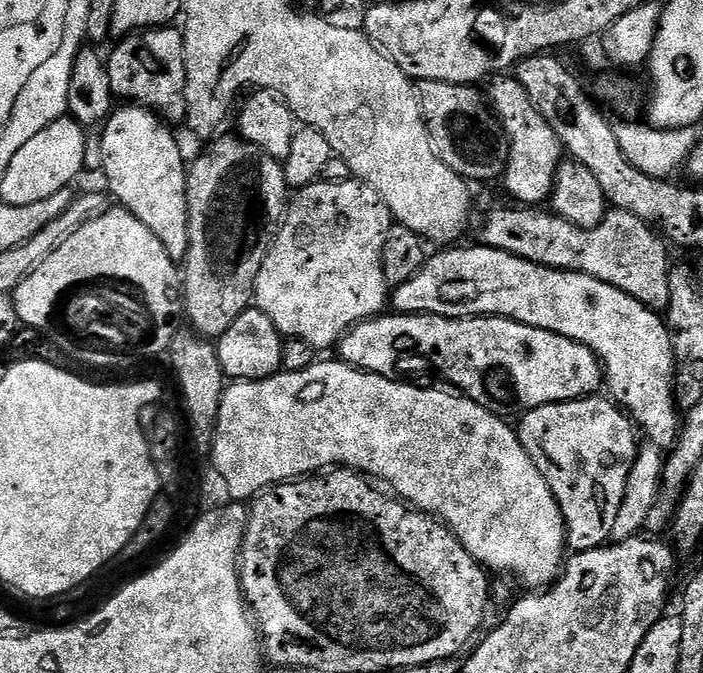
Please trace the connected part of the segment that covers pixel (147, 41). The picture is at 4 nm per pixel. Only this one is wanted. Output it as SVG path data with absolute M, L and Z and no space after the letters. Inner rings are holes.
M165 26L162 28L146 28L142 32L134 32L131 36L123 37L120 44L112 53L107 53L106 63L110 74L110 86L113 97L131 102L141 108L150 108L157 116L165 121L183 121L188 114L186 106L186 62L184 61L184 33L179 27Z

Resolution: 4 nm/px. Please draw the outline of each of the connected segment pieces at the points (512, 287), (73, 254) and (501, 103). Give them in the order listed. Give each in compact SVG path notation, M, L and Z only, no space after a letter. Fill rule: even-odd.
M482 242L477 243L475 246L477 248L456 248L460 246L452 246L447 250L437 251L440 252L437 256L429 255L427 259L425 259L424 265L418 270L418 274L414 274L414 278L410 278L410 282L402 282L401 284L395 285L394 291L390 296L391 307L396 307L393 309L395 309L397 313L407 314L409 316L445 316L446 318L458 318L459 320L468 320L472 316L505 316L508 320L517 320L519 324L534 326L542 330L550 330L554 334L562 334L566 338L570 338L574 342L586 346L600 360L600 367L604 370L606 392L607 388L609 392L607 392L607 395L627 413L633 425L642 433L643 439L647 441L647 443L655 446L655 448L661 450L671 449L672 445L676 443L676 437L682 423L682 416L677 409L676 399L674 397L676 359L672 353L673 333L668 331L665 317L659 312L650 311L642 302L630 298L630 294L626 294L622 290L618 290L598 278L590 278L584 272L563 272L560 268L547 268L541 264L523 260L520 256L510 254L506 250L488 248Z
M112 206L109 212L101 216L85 219L81 228L69 231L64 241L59 244L38 266L30 273L15 290L14 299L18 318L25 329L35 330L39 324L48 320L48 312L52 312L52 304L56 304L56 296L72 284L72 280L110 280L110 270L122 272L126 280L168 280L168 312L174 310L174 296L182 286L182 272L177 261L170 258L166 246L134 218L125 208Z
M497 75L488 86L486 99L508 135L508 165L502 177L502 185L517 200L513 200L517 205L543 205L540 203L543 200L545 203L556 191L556 171L565 155L558 134L554 134L550 122L546 122L534 102L530 102L530 94L526 94L522 82L518 82L515 75Z

